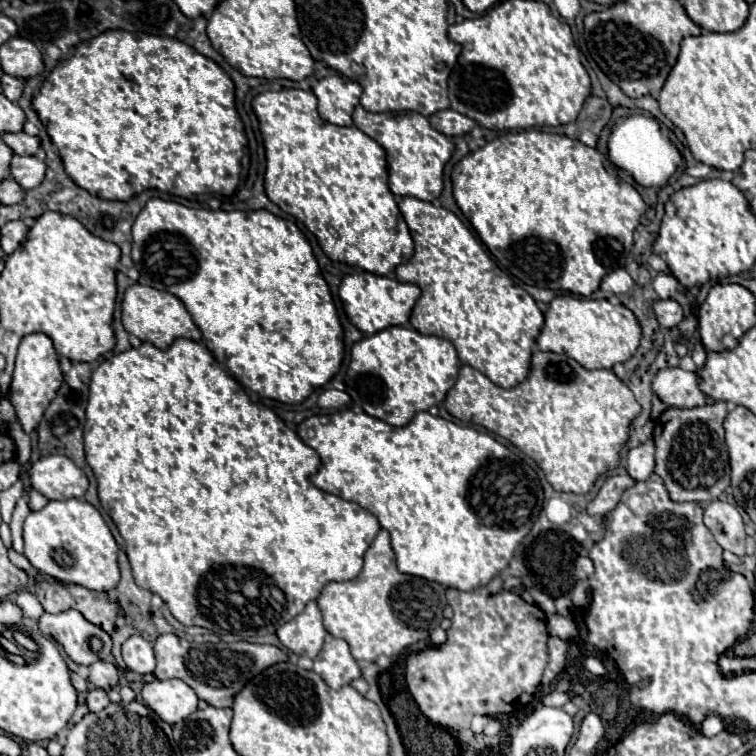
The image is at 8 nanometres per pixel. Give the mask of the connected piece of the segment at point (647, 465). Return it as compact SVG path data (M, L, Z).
M647 440L645 444L629 450L627 472L631 474L633 480L647 480L651 476L651 472L653 472L653 454L655 454L653 440Z

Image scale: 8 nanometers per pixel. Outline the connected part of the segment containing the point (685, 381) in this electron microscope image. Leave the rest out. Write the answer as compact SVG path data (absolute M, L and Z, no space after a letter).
M669 366L657 372L653 380L653 392L667 404L677 408L697 408L707 404L707 394L699 388L697 372Z

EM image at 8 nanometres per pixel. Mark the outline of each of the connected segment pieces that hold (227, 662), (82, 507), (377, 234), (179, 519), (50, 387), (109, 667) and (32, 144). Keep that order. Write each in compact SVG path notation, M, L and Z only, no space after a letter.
M161 634L153 642L155 658L157 658L157 668L155 676L159 680L169 680L169 678L179 678L185 684L189 684L199 700L205 700L209 706L215 708L227 708L233 704L233 698L245 688L245 684L261 674L263 670L287 662L289 656L277 648L277 646L267 646L267 644L249 644L249 642L233 642L233 644L197 644L189 642L185 638L179 638L175 634Z
M53 500L43 510L31 512L23 524L23 542L25 558L45 576L105 592L119 582L117 542L99 510L87 500Z
M263 92L253 100L253 110L265 140L265 192L269 200L301 220L317 236L331 260L363 268L377 276L387 276L399 264L411 260L415 244L389 190L383 146L355 126L335 126L323 120L317 112L317 96L313 92Z
M177 338L167 350L159 350L153 344L143 342L139 348L131 348L113 356L111 360L105 360L91 376L83 438L87 464L97 476L101 504L125 540L125 552L129 556L137 586L161 596L171 614L185 626L203 626L215 634L239 634L243 638L273 634L281 624L293 620L293 616L297 616L309 600L317 600L325 584L337 580L353 580L353 576L361 572L365 548L369 548L373 536L377 536L381 530L379 520L369 510L355 502L343 500L341 496L323 492L311 484L309 476L321 466L319 454L309 448L297 436L297 432L287 428L273 410L251 402L245 388L213 358L209 348L201 342Z
M41 332L25 336L19 344L13 380L9 384L9 390L11 390L11 404L15 406L17 418L27 434L31 434L39 426L47 406L55 398L61 384L63 384L63 372L59 366L59 356L53 348L53 340Z
M97 660L95 664L89 666L89 682L97 688L103 688L103 690L111 690L119 684L121 680L121 674L117 670L115 664L111 662L103 662L103 660Z
M17 132L17 134L3 134L1 136L3 142L15 152L15 154L37 154L39 150L39 138L37 136L29 136L25 132Z

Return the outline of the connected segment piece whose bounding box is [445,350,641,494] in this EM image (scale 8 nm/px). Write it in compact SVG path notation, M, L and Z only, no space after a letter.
M535 350L531 358L531 372L527 382L517 384L511 390L495 386L485 374L463 364L459 370L459 380L447 392L445 408L451 416L487 428L489 432L509 440L523 454L531 456L545 472L551 486L559 492L587 494L599 476L617 468L619 452L629 440L631 422L641 414L641 406L633 392L611 372L611 370L585 370L573 358L555 352Z

